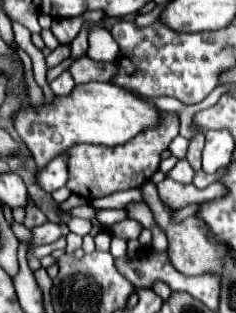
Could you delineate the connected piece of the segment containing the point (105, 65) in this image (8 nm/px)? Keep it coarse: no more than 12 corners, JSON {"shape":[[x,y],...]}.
{"shape":[[78,58],[70,74],[74,82],[110,82],[116,62]]}

